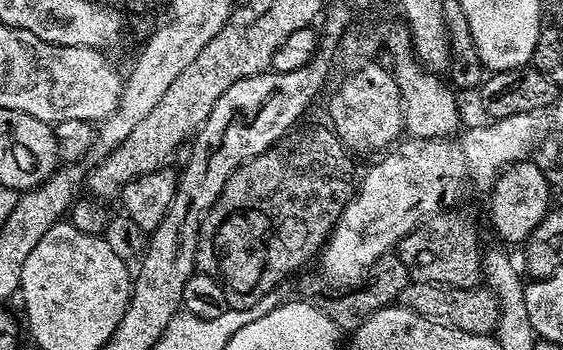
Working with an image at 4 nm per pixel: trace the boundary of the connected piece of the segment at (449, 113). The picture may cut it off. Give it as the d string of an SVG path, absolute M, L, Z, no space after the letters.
M397 22L389 32L383 33L382 40L386 45L386 52L388 48L393 62L396 63L394 75L404 103L404 132L417 140L433 140L439 136L451 137L461 127L460 108L456 105L457 93L447 83L444 85L440 81L441 77L418 59L412 47L412 35L408 32L407 24Z

